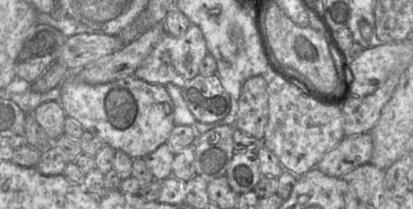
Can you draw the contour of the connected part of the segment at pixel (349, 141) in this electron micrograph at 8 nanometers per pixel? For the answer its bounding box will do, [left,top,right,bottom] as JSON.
[315,133,373,178]

